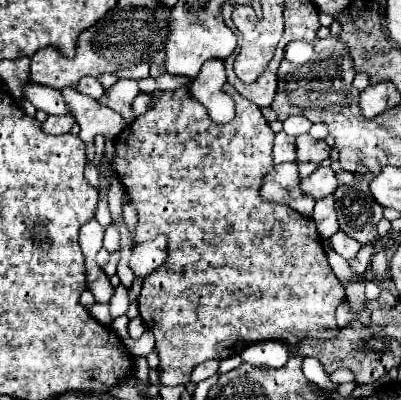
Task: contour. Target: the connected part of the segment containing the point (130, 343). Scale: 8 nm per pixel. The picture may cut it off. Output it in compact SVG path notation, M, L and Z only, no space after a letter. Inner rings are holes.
M146 329L144 335L142 335L138 341L126 339L124 345L126 345L126 349L128 349L132 355L136 355L136 357L142 355L142 357L144 357L144 355L148 355L148 353L154 349L154 337L152 337L152 331Z

